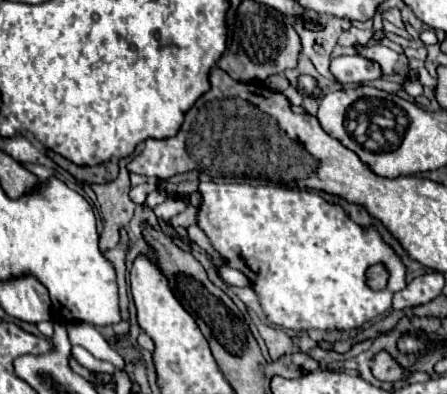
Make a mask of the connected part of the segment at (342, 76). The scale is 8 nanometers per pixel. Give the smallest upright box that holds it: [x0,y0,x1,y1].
[330,55,382,85]

